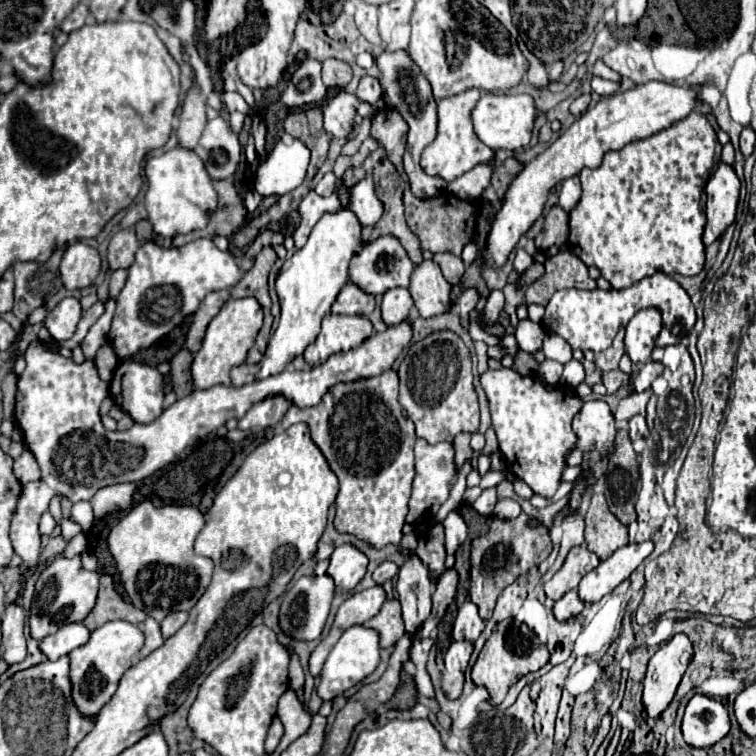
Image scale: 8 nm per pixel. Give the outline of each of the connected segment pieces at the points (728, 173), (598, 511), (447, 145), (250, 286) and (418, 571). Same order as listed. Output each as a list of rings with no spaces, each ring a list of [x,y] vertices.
[[[720,164],[716,174],[706,184],[706,230],[704,230],[704,244],[710,246],[732,222],[736,216],[738,194],[740,194],[740,180],[730,164]]]
[[[600,478],[593,487],[592,502],[586,510],[586,544],[600,560],[610,558],[618,548],[628,544],[628,526],[624,526],[606,504],[606,478]]]
[[[466,90],[462,94],[442,98],[438,102],[438,136],[422,152],[422,168],[430,176],[440,176],[446,182],[456,180],[460,174],[472,170],[478,164],[494,164],[494,150],[484,146],[472,130],[472,106],[480,98],[478,90]]]
[[[266,246],[256,256],[254,266],[244,274],[244,278],[232,288],[232,298],[246,298],[252,296],[260,302],[262,308],[270,308],[270,294],[268,294],[268,272],[276,262],[276,252],[272,246]]]
[[[404,552],[404,564],[398,572],[398,598],[402,604],[402,616],[406,624],[406,634],[414,636],[418,628],[422,628],[424,620],[430,614],[430,596],[432,582],[428,576],[428,568],[422,564],[416,552]]]

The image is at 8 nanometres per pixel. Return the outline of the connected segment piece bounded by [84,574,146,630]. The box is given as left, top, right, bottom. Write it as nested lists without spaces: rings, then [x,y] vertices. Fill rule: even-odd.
[[[100,574],[98,602],[96,602],[94,610],[86,616],[84,624],[90,630],[96,630],[110,620],[126,620],[132,624],[140,624],[142,620],[146,620],[146,614],[142,610],[138,610],[136,606],[126,604],[122,600],[122,596],[114,590],[114,582],[112,582],[110,574]]]

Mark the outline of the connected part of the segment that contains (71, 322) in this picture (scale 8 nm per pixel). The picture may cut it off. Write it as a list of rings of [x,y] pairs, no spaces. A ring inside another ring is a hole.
[[[64,298],[44,320],[44,326],[48,328],[50,336],[56,338],[56,340],[68,340],[74,330],[76,330],[76,324],[82,316],[82,308],[80,308],[80,302],[76,298]]]

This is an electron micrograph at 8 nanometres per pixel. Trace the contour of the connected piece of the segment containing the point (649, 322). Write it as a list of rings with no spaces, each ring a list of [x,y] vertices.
[[[658,308],[640,310],[626,326],[626,352],[634,364],[642,364],[650,358],[654,342],[662,330],[662,314]]]

